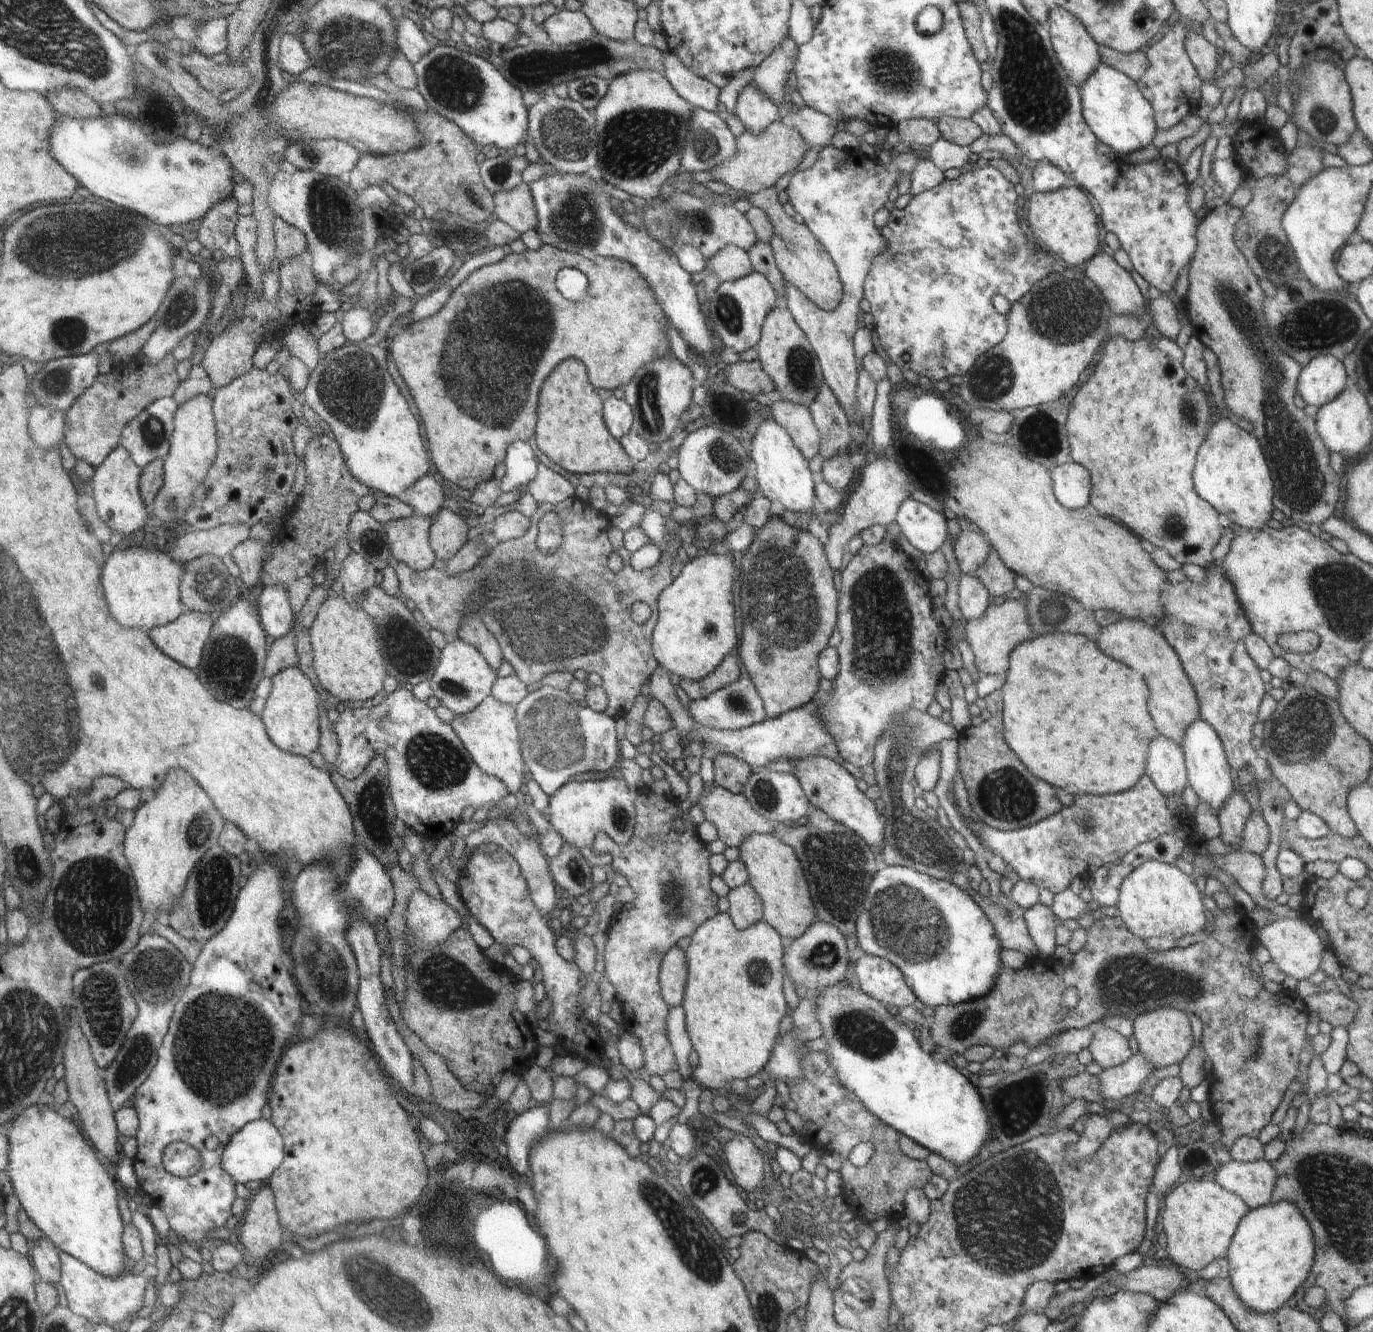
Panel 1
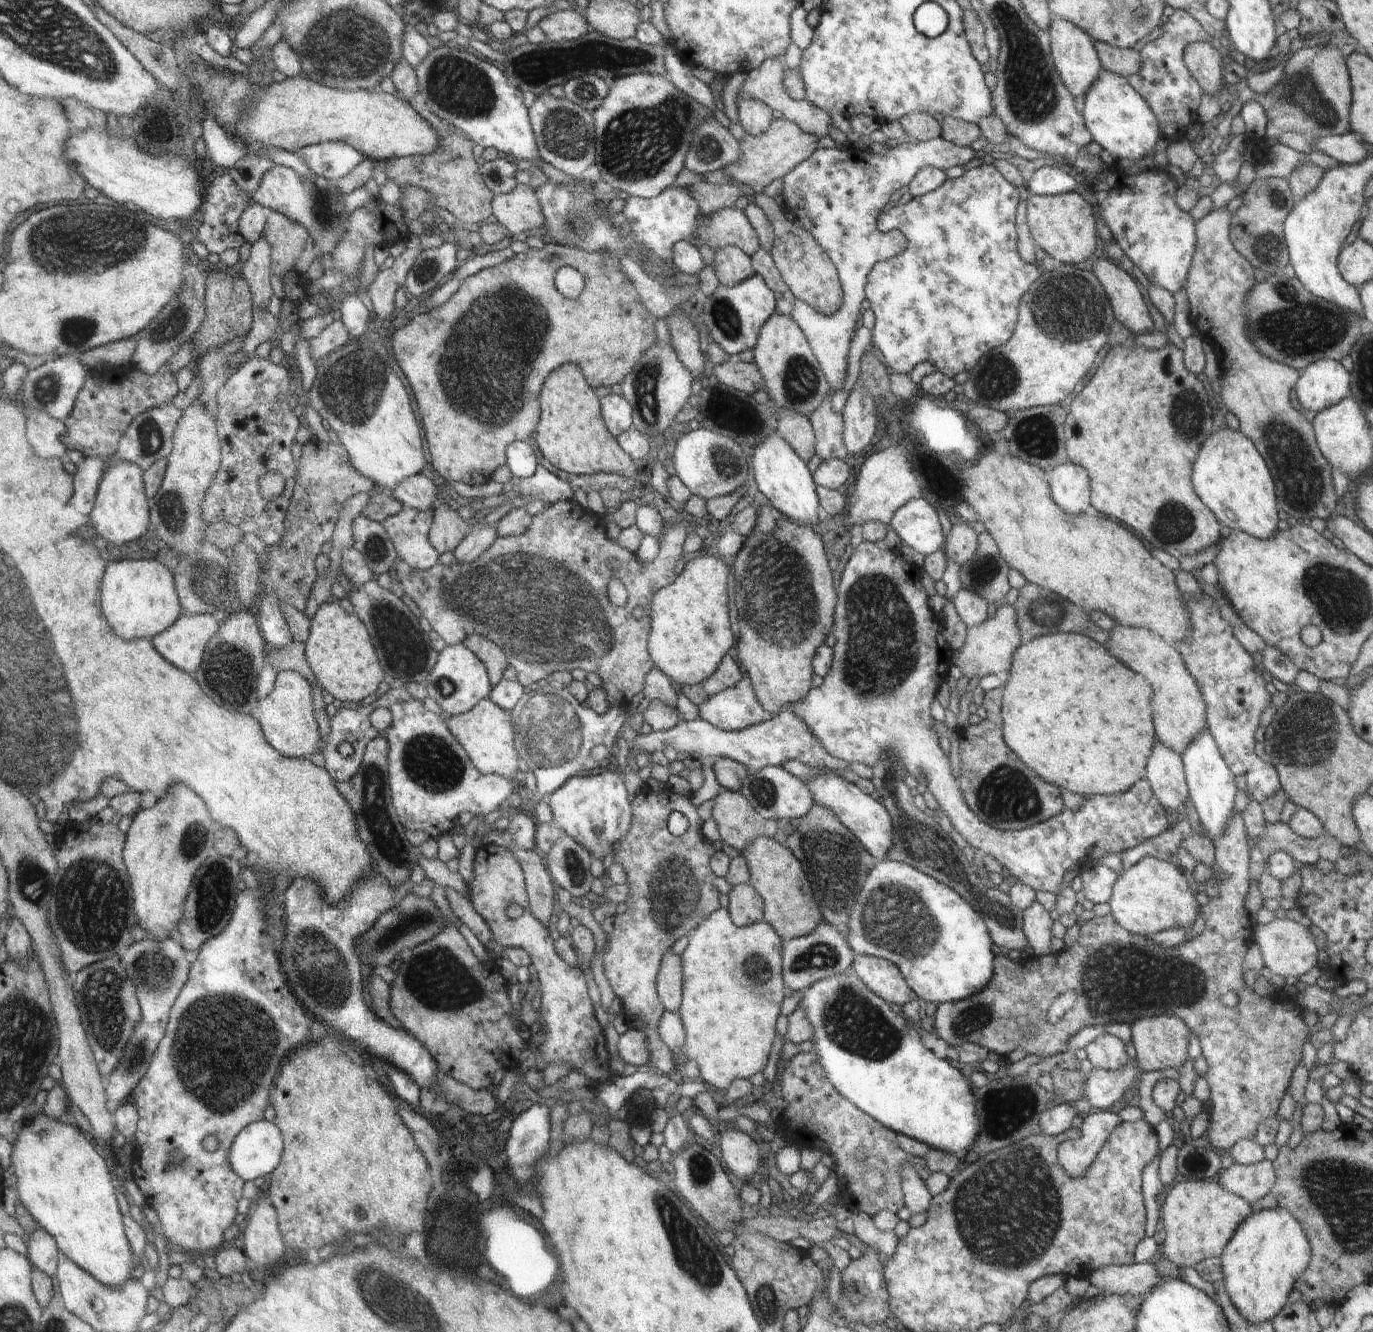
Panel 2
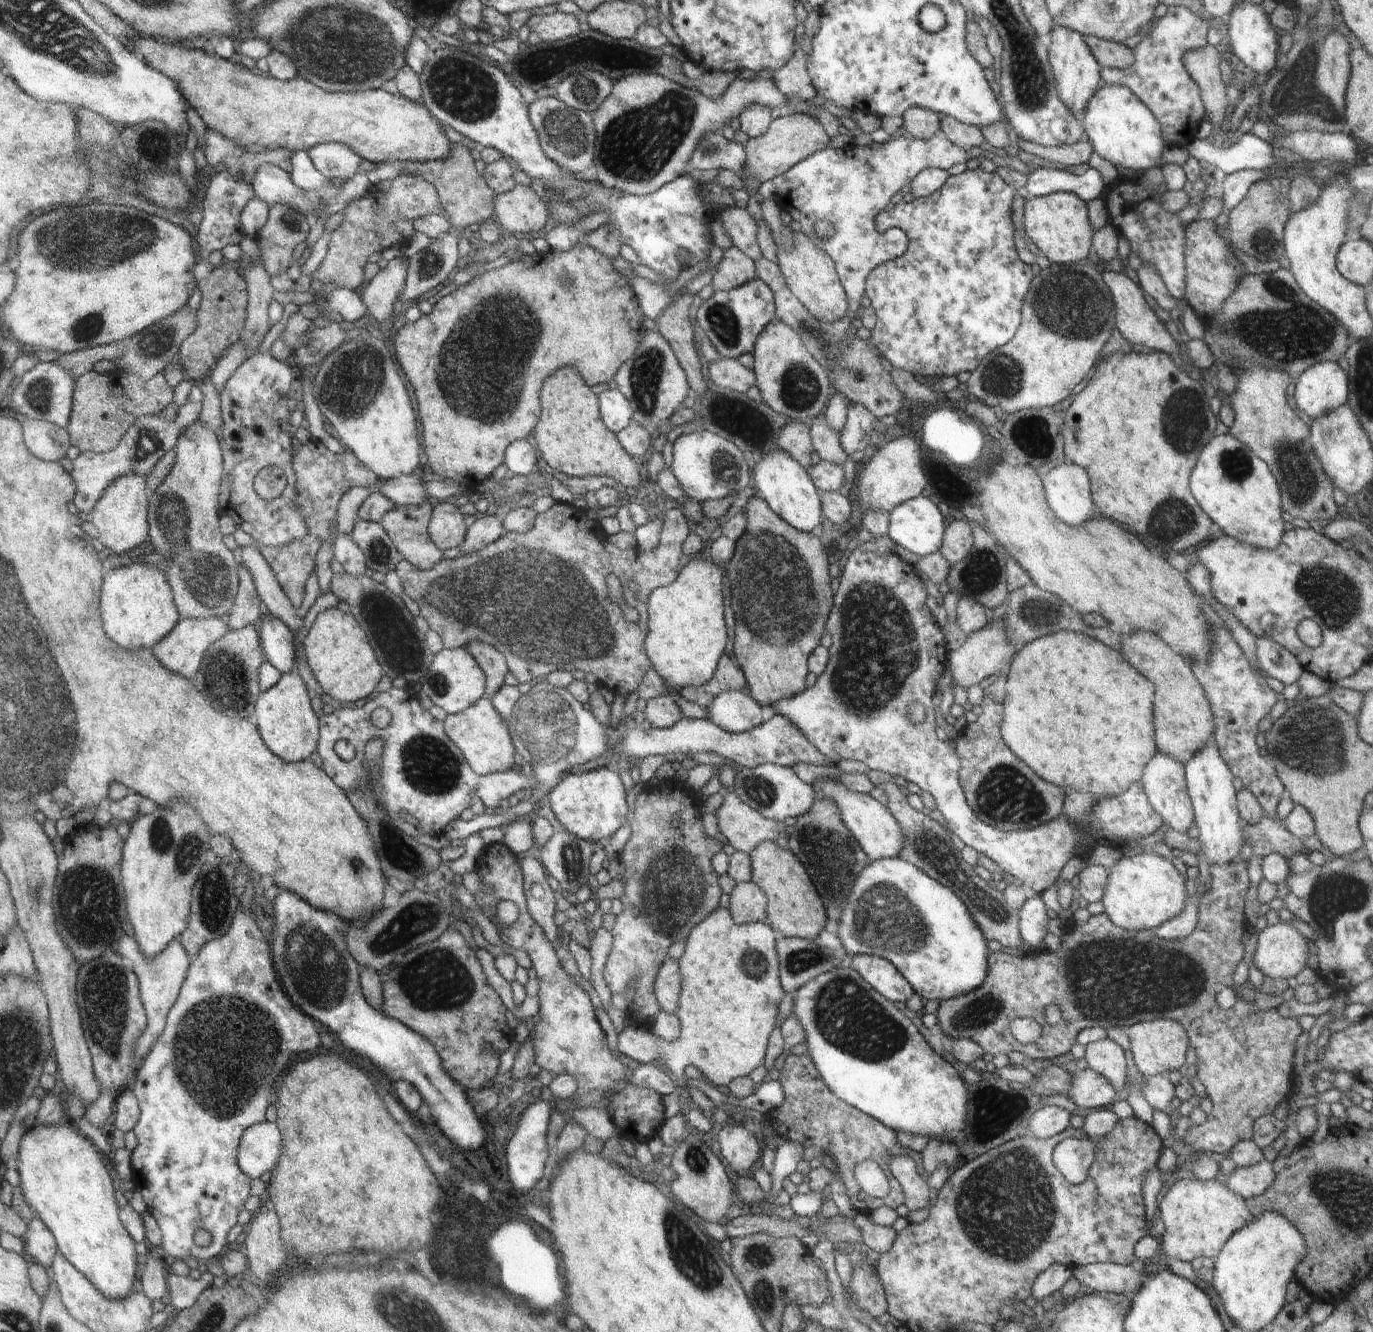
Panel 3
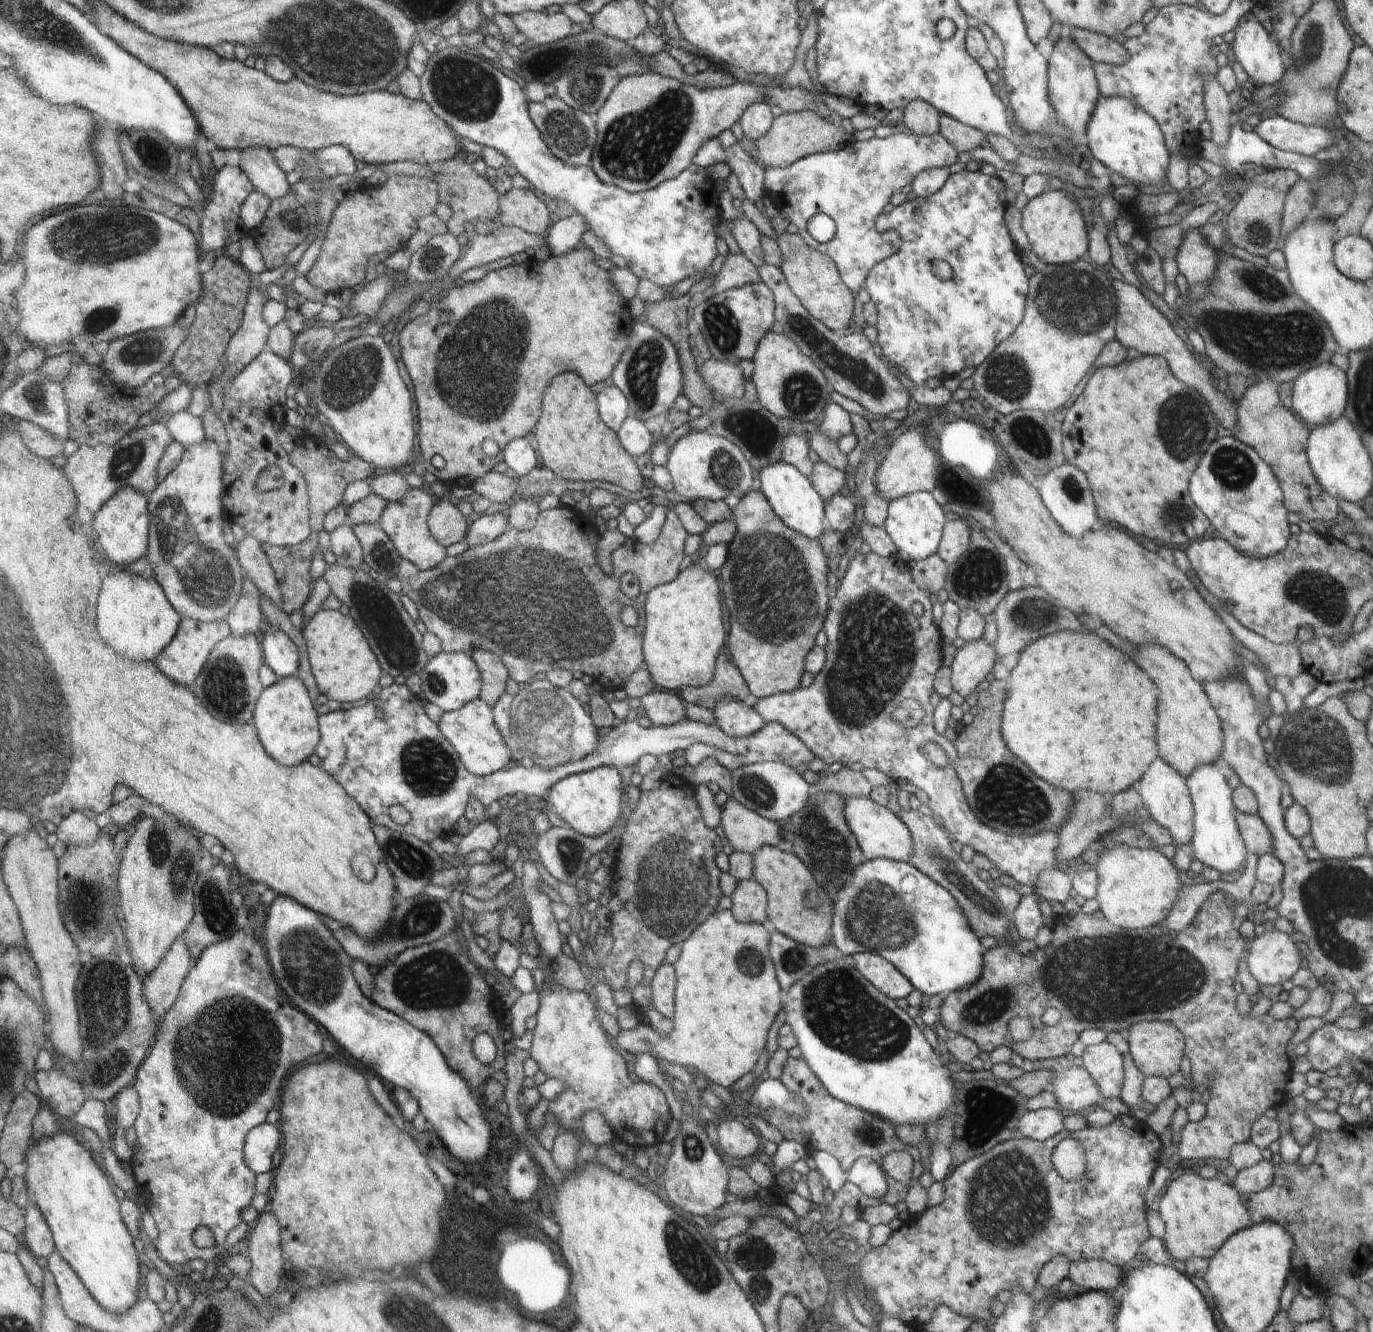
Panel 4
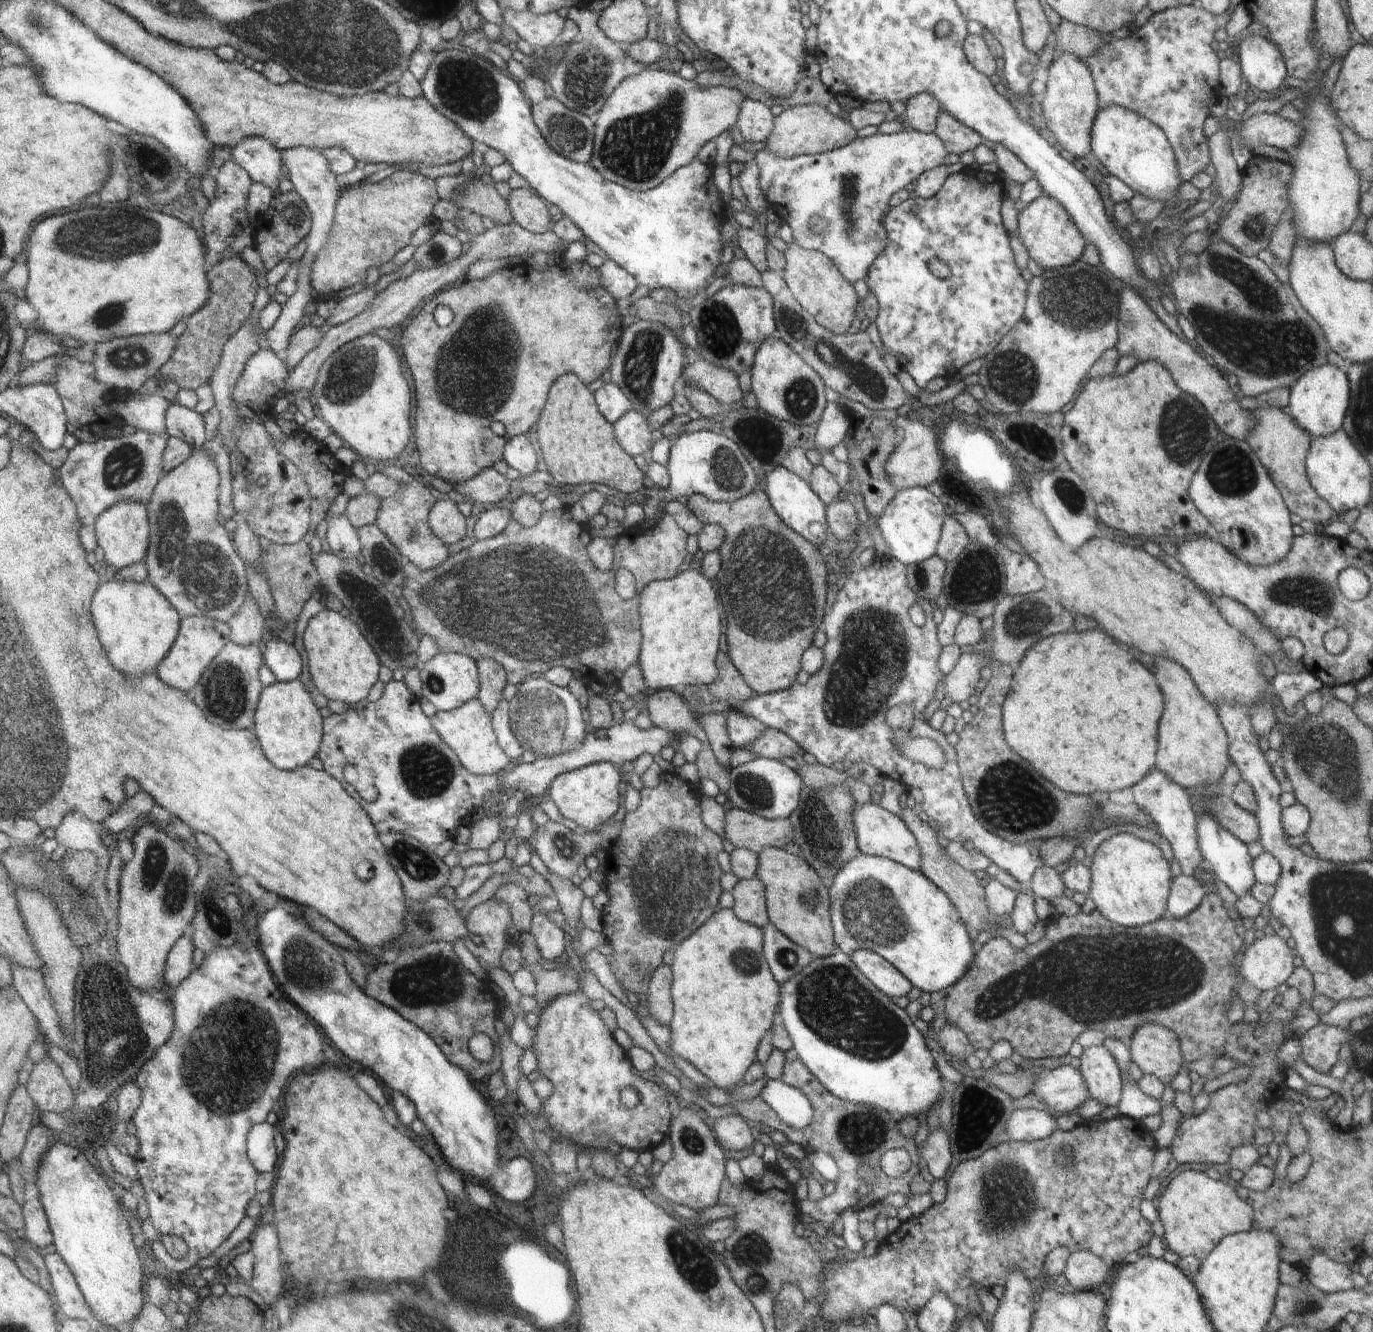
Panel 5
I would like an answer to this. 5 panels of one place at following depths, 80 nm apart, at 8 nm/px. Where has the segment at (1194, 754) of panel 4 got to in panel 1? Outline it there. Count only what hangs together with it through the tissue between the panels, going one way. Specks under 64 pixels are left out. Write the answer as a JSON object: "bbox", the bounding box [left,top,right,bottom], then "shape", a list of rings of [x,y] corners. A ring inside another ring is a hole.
{"bbox":[1096,618,1200,745],"shape":[[[1124,618],[1102,628],[1100,636],[1096,638],[1096,644],[1106,656],[1112,656],[1114,660],[1134,668],[1146,678],[1146,684],[1150,688],[1148,710],[1156,722],[1157,732],[1180,745],[1186,727],[1200,717],[1200,707],[1191,680],[1182,670],[1178,654],[1164,640],[1164,636],[1140,620]]]}

